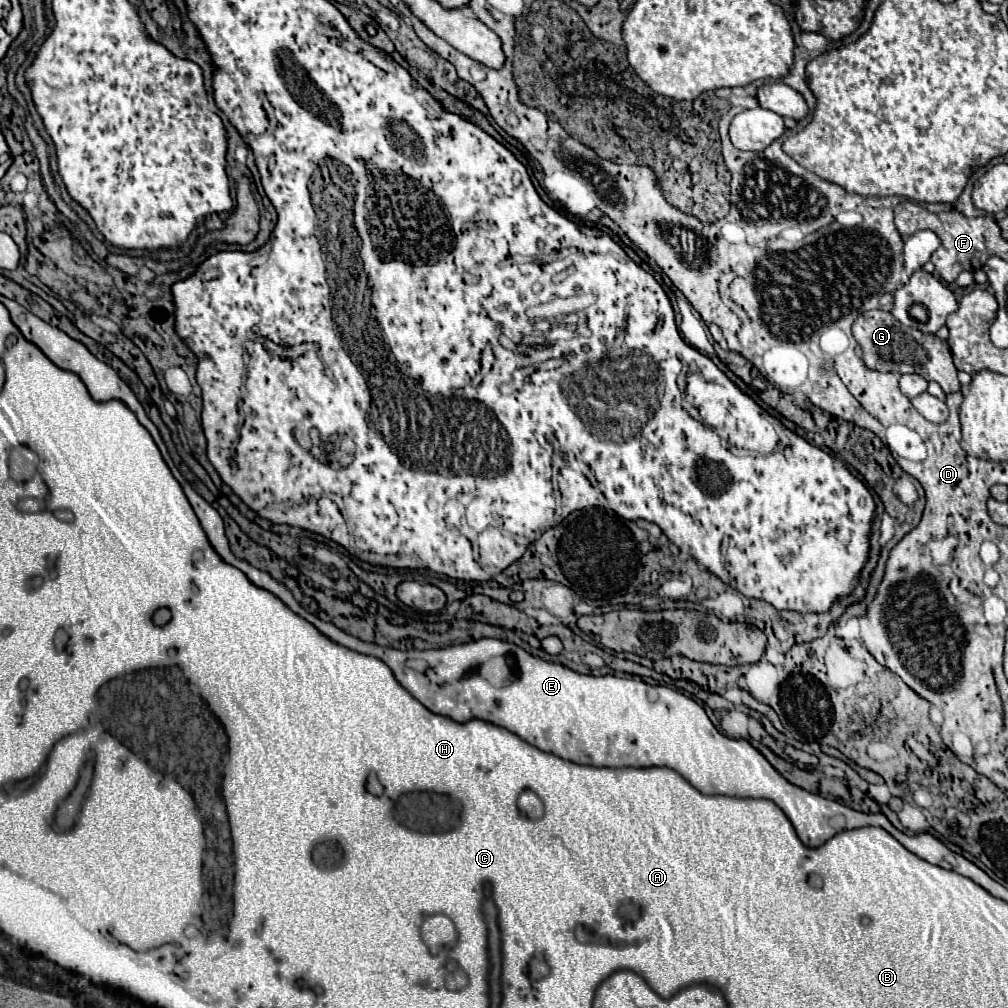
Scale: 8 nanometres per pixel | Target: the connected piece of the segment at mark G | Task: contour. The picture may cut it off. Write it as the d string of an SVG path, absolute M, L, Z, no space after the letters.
M873 309L865 311L853 321L853 337L863 351L863 361L873 371L899 371L899 373L917 373L927 381L937 381L945 393L959 391L957 369L953 365L951 349L947 341L941 341L937 335L921 333L913 327L899 323L889 311Z

